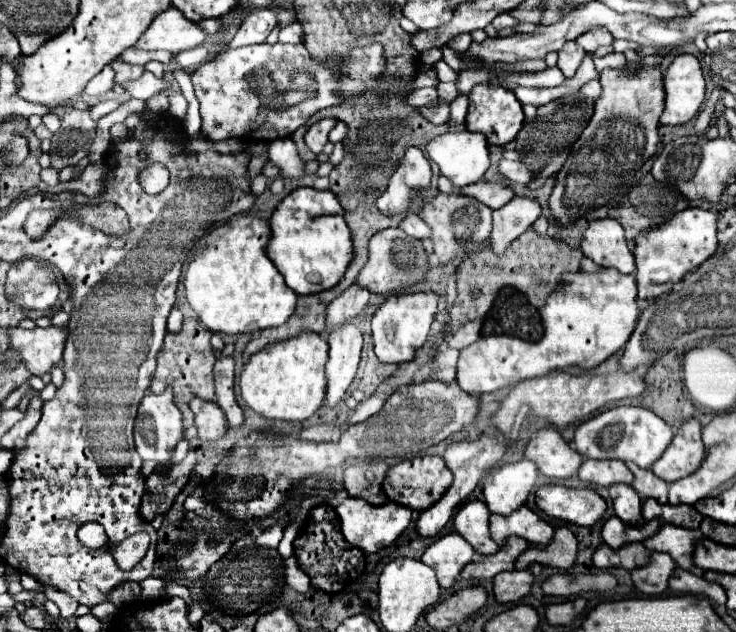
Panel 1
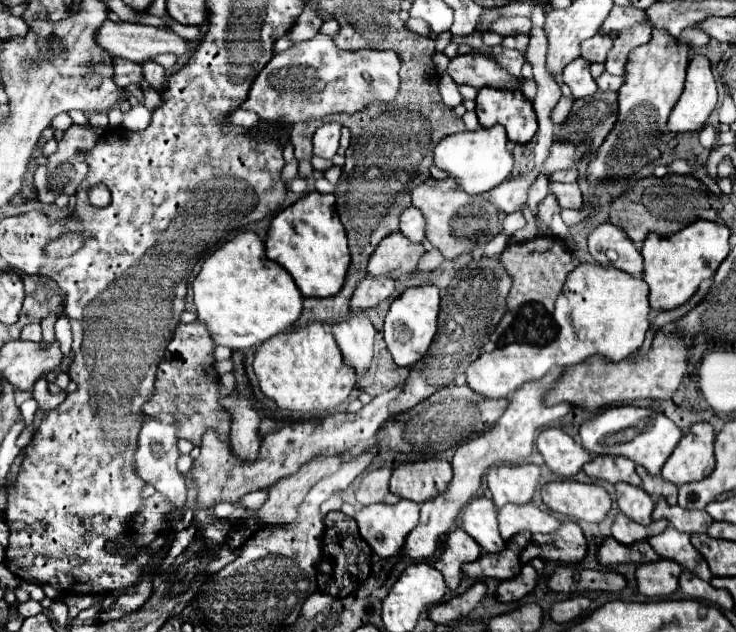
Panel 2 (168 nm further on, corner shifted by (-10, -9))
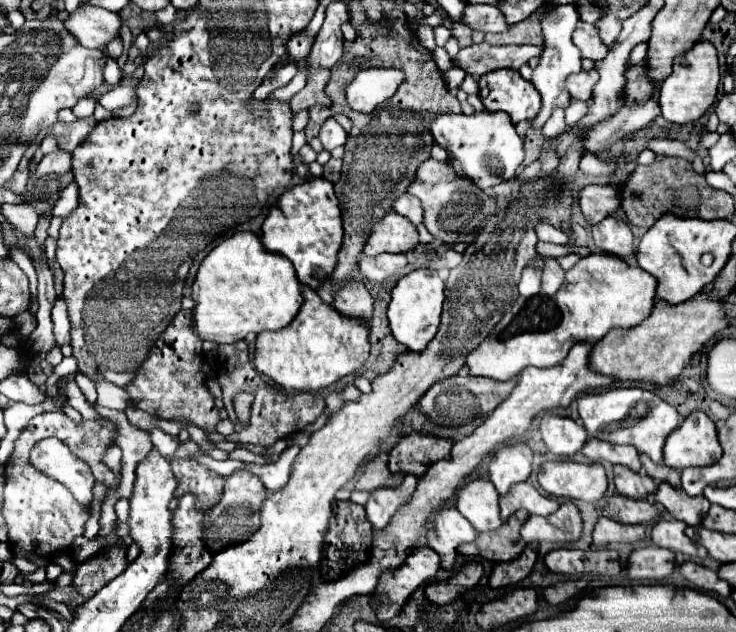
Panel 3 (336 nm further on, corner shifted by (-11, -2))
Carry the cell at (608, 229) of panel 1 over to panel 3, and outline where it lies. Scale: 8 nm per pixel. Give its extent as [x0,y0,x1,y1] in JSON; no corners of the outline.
[592,216,634,260]

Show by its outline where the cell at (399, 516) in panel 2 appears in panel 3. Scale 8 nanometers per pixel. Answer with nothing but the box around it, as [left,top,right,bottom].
[366,474,418,530]

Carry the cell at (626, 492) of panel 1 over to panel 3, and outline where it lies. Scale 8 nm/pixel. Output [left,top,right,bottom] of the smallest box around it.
[614,466,658,500]

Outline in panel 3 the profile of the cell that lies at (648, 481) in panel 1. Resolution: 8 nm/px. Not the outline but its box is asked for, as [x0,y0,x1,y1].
[640,454,680,490]

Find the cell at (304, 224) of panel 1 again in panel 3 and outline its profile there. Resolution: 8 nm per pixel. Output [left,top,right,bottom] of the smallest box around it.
[262,178,344,290]

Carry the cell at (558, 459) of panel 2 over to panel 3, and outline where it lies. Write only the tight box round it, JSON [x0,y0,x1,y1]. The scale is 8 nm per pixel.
[540,414,588,456]

